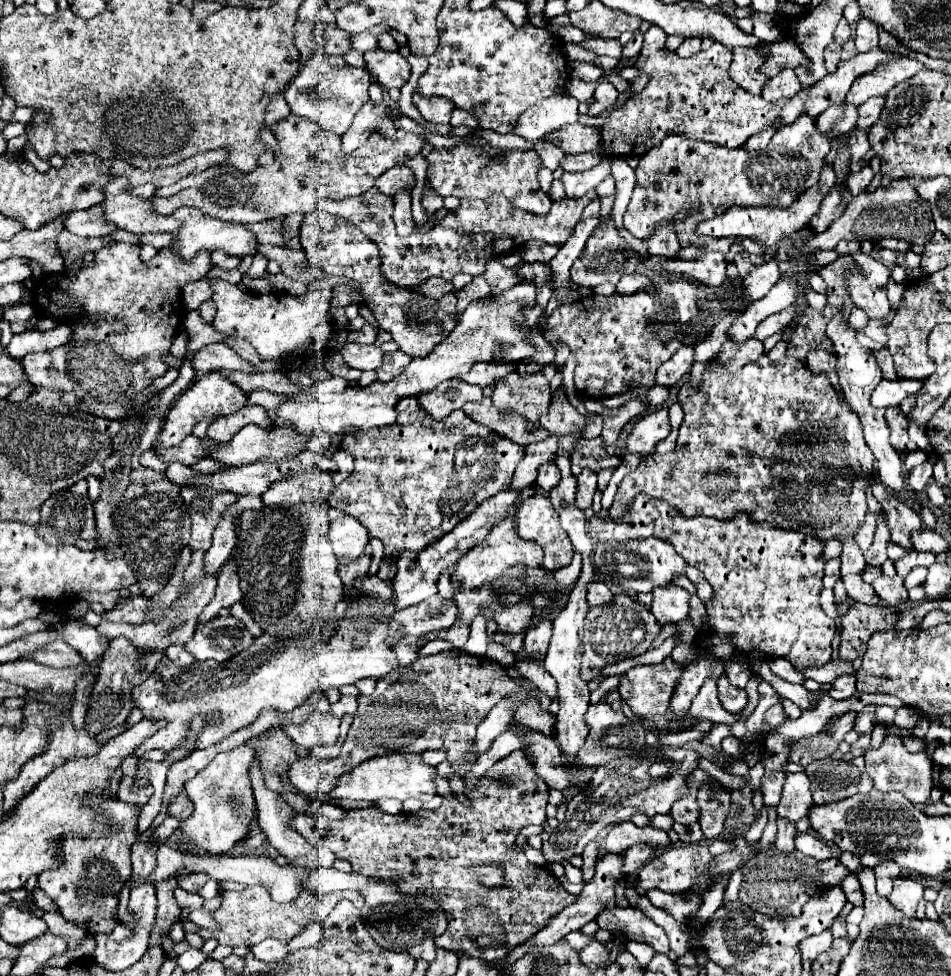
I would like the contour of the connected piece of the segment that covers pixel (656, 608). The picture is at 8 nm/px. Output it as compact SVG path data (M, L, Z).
M670 584L668 588L654 588L652 596L654 600L652 600L650 612L656 616L656 622L660 626L688 618L690 594L684 588Z

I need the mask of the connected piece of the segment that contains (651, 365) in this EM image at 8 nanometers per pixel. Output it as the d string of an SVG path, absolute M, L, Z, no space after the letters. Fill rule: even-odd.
M670 276L668 280L662 280L662 282L654 284L648 294L634 294L634 296L610 296L610 298L592 296L592 298L582 298L582 300L576 300L576 306L578 306L578 308L574 308L574 304L564 304L564 306L556 308L556 310L552 312L552 316L548 318L548 322L546 322L546 332L544 332L546 342L548 342L550 346L556 346L558 342L562 342L562 344L566 344L566 346L576 354L574 384L576 384L578 396L582 396L582 398L592 398L592 400L602 400L602 398L610 398L610 396L616 396L616 394L630 392L630 390L634 390L634 388L638 388L638 386L654 386L654 374L656 374L656 370L658 370L666 360L670 360L670 358L674 356L674 352L682 346L682 342L690 336L688 322L690 322L692 316L696 316L696 314L700 312L700 310L698 310L698 284L696 284L696 282L690 282L690 280L682 278L682 276ZM634 296L638 296L638 298L640 298L638 302L642 302L642 308L640 308L640 310L634 310L634 302L636 302Z

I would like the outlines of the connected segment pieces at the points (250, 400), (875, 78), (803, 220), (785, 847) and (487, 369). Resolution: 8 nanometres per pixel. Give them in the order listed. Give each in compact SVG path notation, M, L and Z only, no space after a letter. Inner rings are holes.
M252 390L246 394L246 404L258 404L262 408L266 408L268 412L276 410L284 400L288 400L288 396L278 396L278 394L270 394L266 390Z
M908 58L888 60L880 66L876 66L874 70L870 70L868 74L858 76L844 102L860 106L862 102L866 102L872 96L884 96L898 82L912 78L918 70L924 70L924 68L926 66L920 64L918 60L908 60Z
M830 166L822 168L820 180L816 186L808 188L804 194L800 194L788 208L770 208L770 206L756 206L756 208L728 208L728 212L716 216L714 220L708 220L704 224L698 224L698 234L702 236L716 236L716 238L728 238L728 236L742 236L742 238L754 238L764 244L764 248L776 246L784 236L792 236L798 230L808 226L808 220L820 210L820 204L828 190L834 186L834 172Z
M778 818L778 834L776 834L776 848L780 852L792 852L794 850L794 838L798 836L796 824Z
M476 363L476 366L472 366L472 372L468 372L468 376L458 376L458 378L468 384L480 384L482 388L485 388L496 381L503 380L508 372L514 370L514 366L516 363L500 364L499 366Z

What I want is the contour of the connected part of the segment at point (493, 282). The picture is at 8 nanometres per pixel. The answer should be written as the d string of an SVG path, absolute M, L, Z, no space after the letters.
M492 260L482 276L488 280L488 284L492 286L492 294L494 294L498 290L512 288L512 284L516 284L516 280L518 280L518 270L516 268L504 268L500 264L500 260Z

